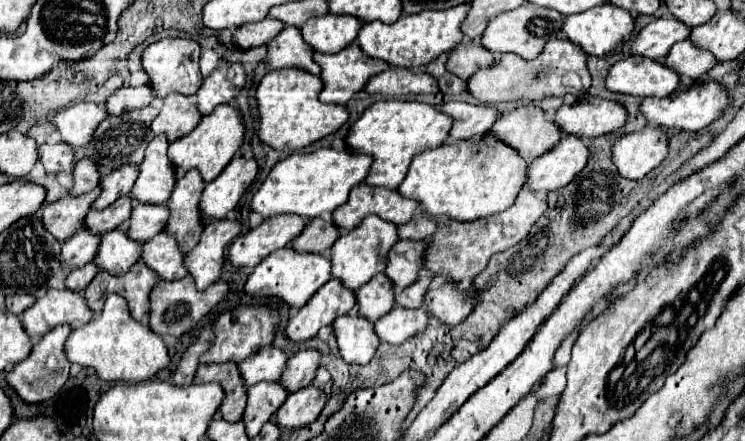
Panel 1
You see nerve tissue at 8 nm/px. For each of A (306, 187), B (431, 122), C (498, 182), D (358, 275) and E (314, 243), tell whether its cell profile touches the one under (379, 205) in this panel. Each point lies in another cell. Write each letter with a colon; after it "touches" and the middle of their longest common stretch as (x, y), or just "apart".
A: touches (347, 198)
B: touches (379, 186)
C: touches (410, 197)
D: touches (370, 215)
E: touches (335, 223)

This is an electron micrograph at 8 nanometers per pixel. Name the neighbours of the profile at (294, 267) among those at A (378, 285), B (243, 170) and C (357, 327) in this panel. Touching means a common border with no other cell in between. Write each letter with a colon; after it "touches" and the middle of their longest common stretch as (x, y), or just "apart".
A: apart
B: apart
C: apart

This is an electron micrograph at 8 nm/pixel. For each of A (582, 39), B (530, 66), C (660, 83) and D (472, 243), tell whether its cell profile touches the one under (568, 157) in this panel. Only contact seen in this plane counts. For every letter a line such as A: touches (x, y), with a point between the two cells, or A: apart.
A: apart
B: apart
C: apart
D: touches (534, 191)

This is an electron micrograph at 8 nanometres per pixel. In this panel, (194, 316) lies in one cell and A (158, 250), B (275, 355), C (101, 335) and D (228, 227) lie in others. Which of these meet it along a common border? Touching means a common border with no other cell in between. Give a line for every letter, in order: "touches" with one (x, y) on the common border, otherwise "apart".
A: touches (173, 279)
B: apart
C: touches (155, 330)
D: touches (198, 287)

